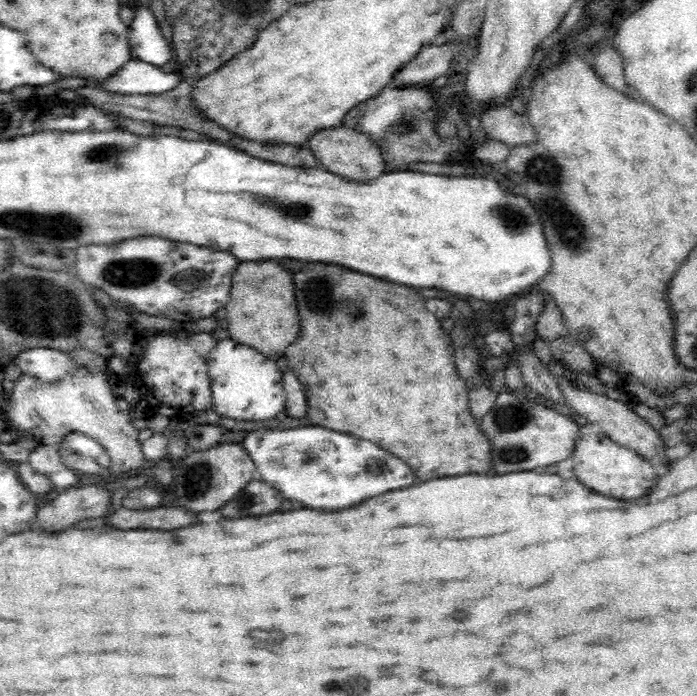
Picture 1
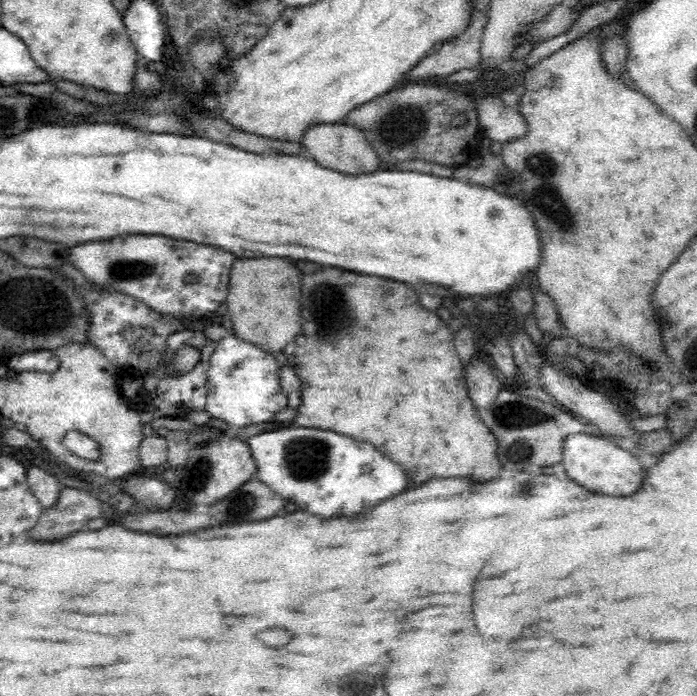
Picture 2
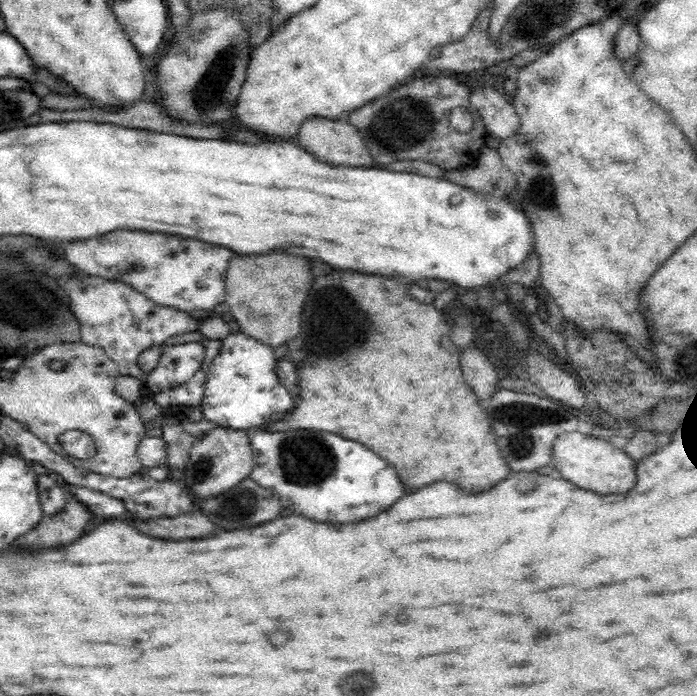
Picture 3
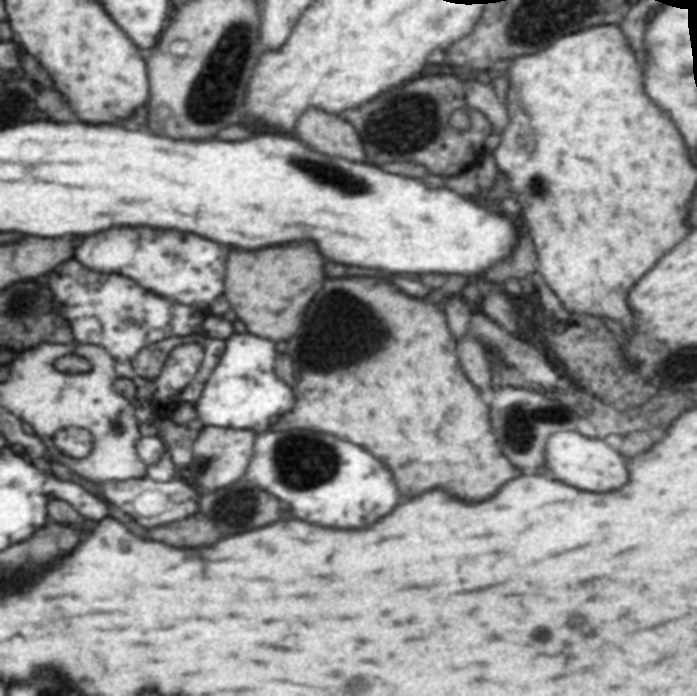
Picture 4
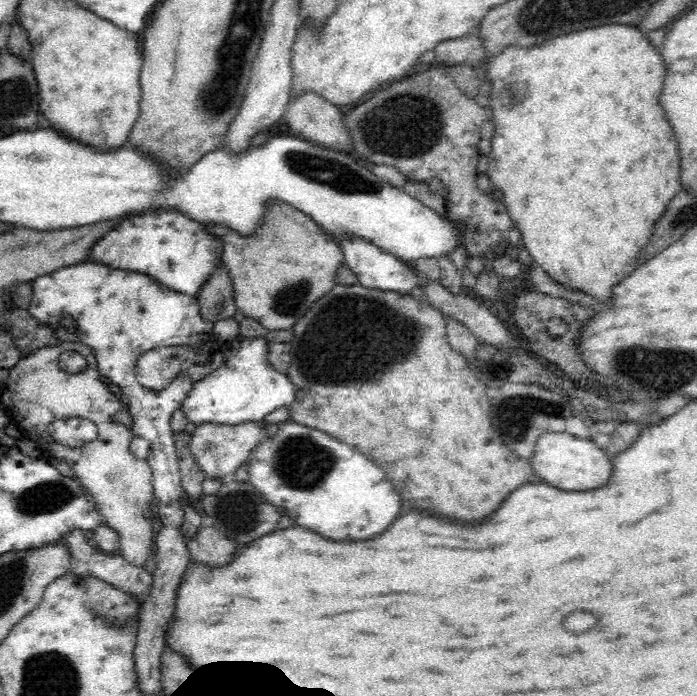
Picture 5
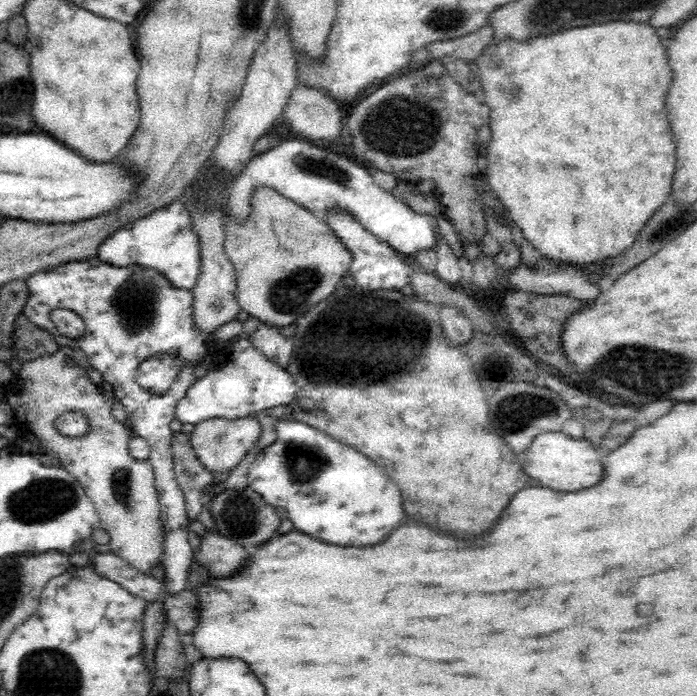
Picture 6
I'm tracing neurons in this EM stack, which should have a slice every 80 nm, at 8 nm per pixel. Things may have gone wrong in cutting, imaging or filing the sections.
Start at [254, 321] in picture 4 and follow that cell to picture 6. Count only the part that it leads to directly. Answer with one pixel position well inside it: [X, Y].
[286, 260]

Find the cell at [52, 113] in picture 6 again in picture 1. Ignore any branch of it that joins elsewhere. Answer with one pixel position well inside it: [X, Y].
[73, 24]

